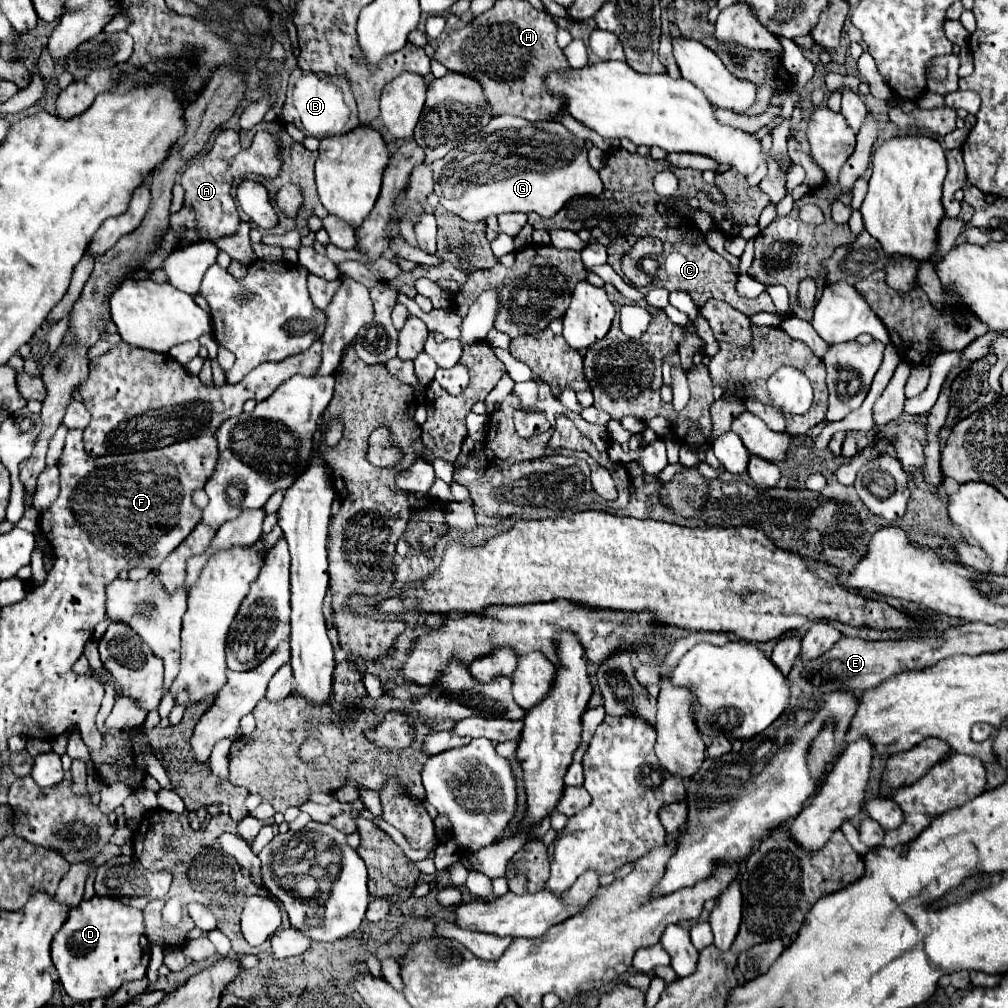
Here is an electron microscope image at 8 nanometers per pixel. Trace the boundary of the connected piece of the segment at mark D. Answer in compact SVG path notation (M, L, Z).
M94 895L72 907L62 929L51 942L51 959L60 971L60 983L76 1001L110 997L124 981L142 979L150 961L150 943L144 933L142 911L114 897Z

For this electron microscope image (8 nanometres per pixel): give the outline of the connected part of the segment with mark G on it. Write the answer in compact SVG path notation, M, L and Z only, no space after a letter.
M498 115L474 135L474 139L464 141L460 147L448 151L442 159L432 163L434 169L434 191L440 197L440 205L450 213L462 217L464 221L478 223L488 215L500 213L538 213L540 217L554 217L562 205L576 195L596 197L602 191L602 181L598 173L588 163L588 149L584 139L572 135L564 125L556 121L536 121L530 123L522 117Z

